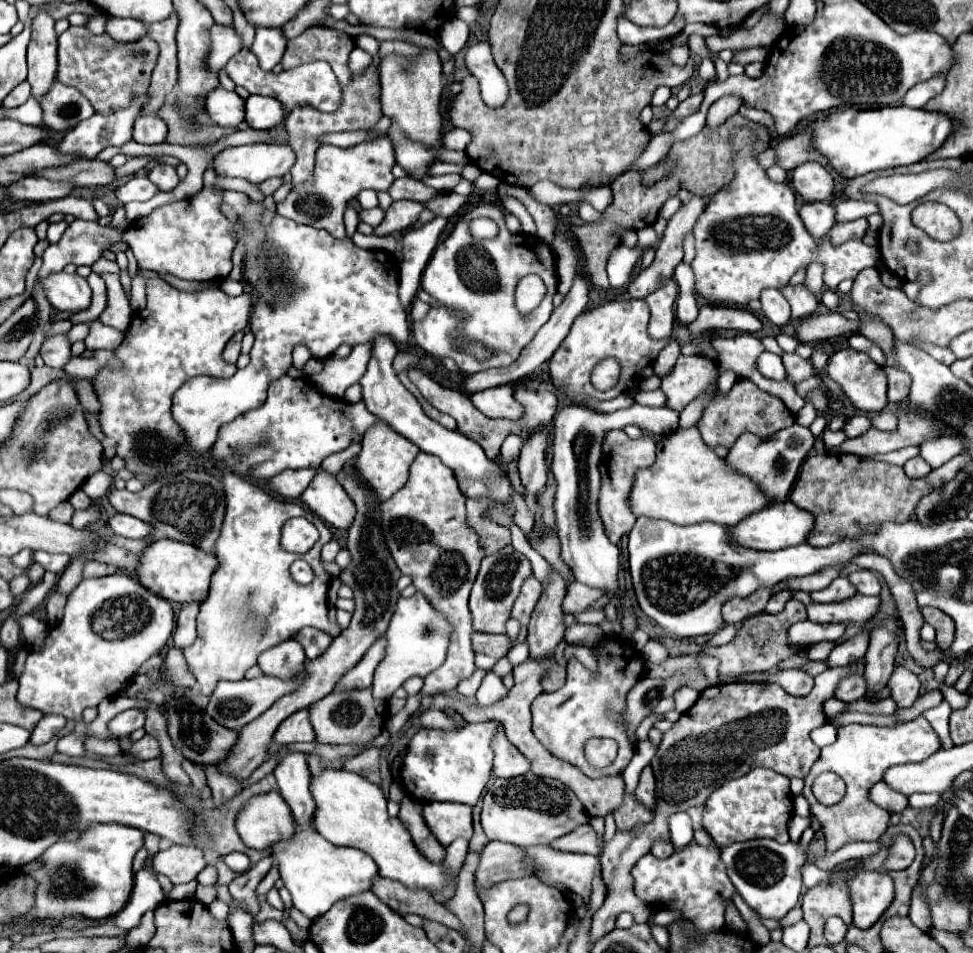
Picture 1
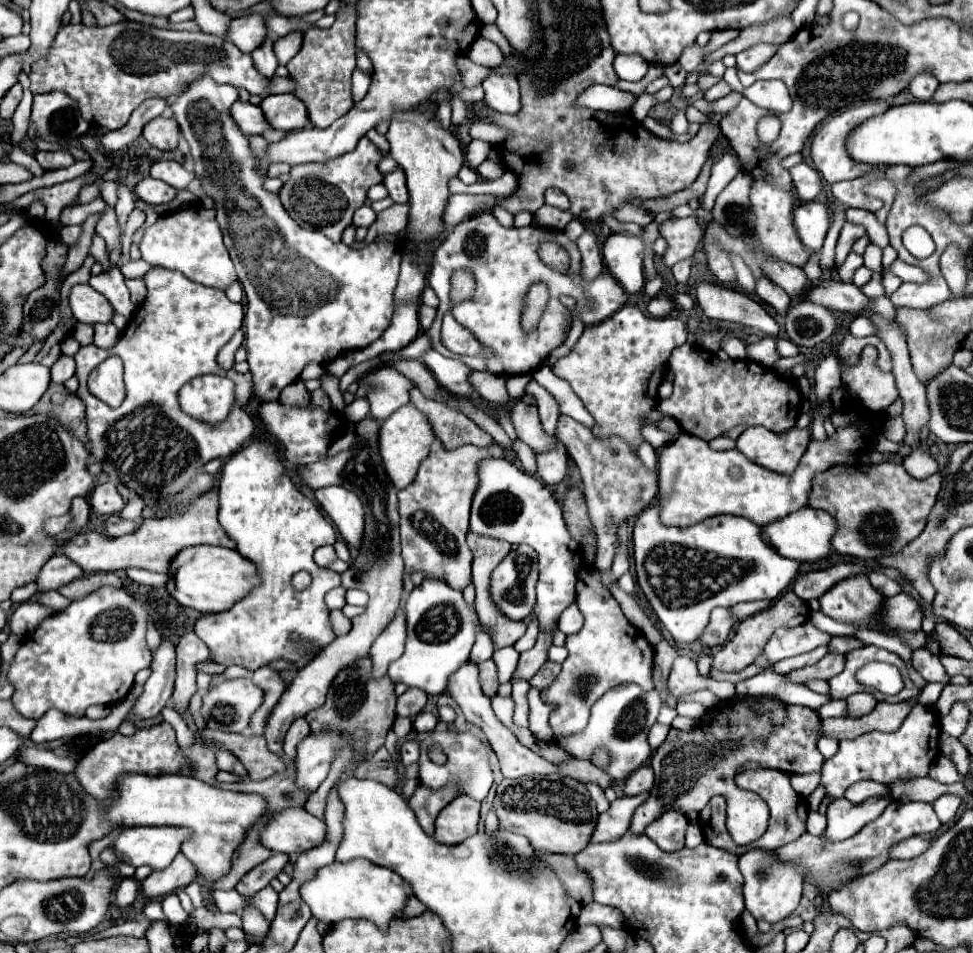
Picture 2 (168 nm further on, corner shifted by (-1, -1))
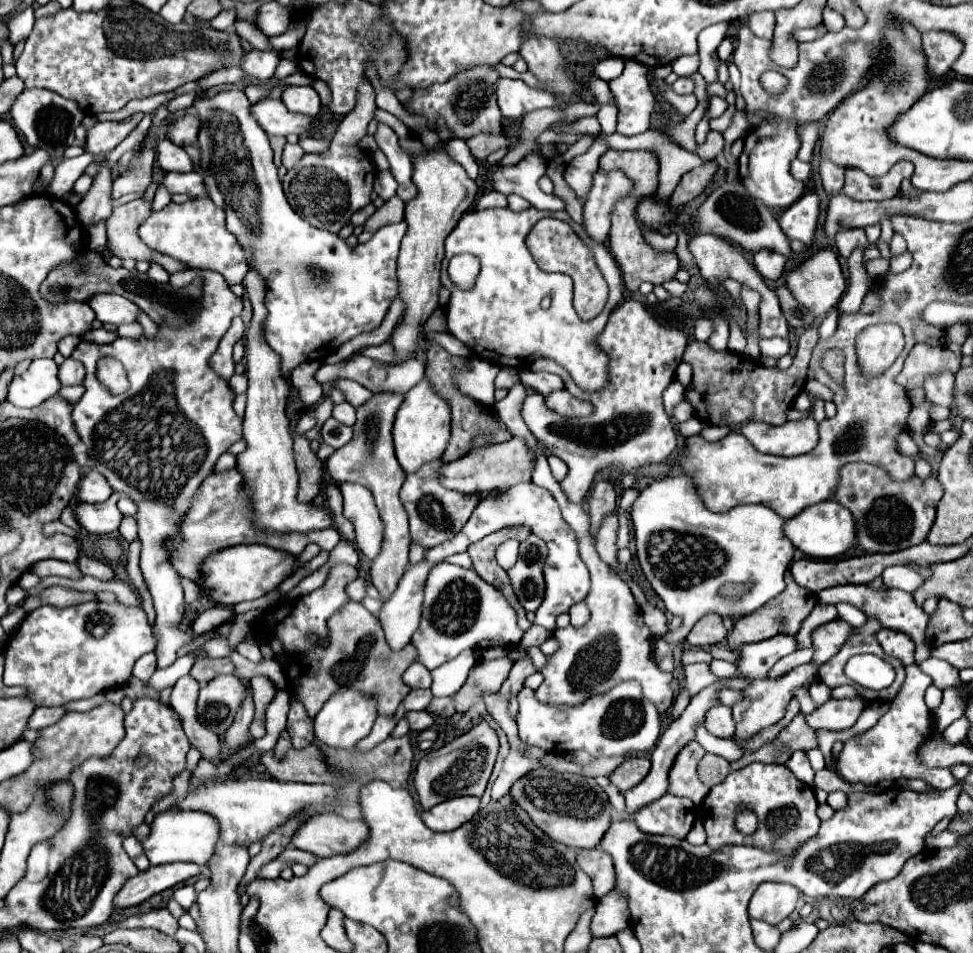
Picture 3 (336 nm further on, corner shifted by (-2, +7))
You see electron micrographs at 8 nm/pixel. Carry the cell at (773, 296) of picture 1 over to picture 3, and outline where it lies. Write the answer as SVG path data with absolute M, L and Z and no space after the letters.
M761 249L755 253L755 269L761 273L763 279L777 281L783 273L785 267L785 257L781 253L771 253L769 249Z

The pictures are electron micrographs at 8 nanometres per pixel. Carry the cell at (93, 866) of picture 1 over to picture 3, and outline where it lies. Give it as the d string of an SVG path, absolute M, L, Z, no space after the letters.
M165 811L155 817L155 821L151 823L151 835L145 841L141 841L141 845L151 865L177 863L177 861L207 865L215 853L217 841L219 841L219 821L215 821L215 817L211 817L209 813Z

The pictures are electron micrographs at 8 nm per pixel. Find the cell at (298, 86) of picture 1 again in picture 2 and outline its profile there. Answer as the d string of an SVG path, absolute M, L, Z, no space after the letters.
M122 21L108 27L64 25L54 39L50 55L32 65L30 91L34 95L64 91L78 101L80 113L88 123L112 131L126 125L130 113L146 97L178 95L202 73L208 73L218 83L242 87L248 93L266 93L270 87L270 79L266 81L258 73L252 57L240 53L224 37Z

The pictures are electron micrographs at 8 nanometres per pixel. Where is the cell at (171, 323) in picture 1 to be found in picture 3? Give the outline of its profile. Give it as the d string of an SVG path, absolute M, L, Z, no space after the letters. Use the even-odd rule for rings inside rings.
M187 269L173 273L169 283L187 287L195 275L205 279L203 307L191 317L191 325L173 329L159 325L157 337L143 335L139 341L117 337L113 343L97 345L81 341L71 353L87 369L85 395L73 407L71 419L87 445L91 467L97 469L113 491L127 495L139 507L135 519L139 523L141 539L141 571L153 595L157 611L157 665L159 669L171 665L179 657L179 649L191 645L193 637L179 629L185 611L181 575L171 565L171 541L193 495L201 483L213 473L217 459L243 437L243 419L233 411L235 393L229 383L209 367L209 357L217 351L221 337L227 333L231 319L243 309L241 297L235 297L225 279L211 269ZM113 357L123 363L129 379L129 389L113 395L97 379L97 361Z

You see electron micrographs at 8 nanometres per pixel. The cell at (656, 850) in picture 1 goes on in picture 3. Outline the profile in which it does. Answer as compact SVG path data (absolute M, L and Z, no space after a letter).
M663 795L661 799L645 805L633 815L633 821L643 833L651 835L671 835L685 839L695 823L693 801L687 797Z

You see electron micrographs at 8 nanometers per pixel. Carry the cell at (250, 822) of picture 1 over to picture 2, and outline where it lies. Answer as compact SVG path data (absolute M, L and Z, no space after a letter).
M286 807L268 819L260 833L260 843L278 853L304 853L324 841L324 821L312 817L302 807Z

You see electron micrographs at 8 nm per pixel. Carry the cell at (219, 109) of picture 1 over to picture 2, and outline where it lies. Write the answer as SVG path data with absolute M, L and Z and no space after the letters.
M236 101L232 105L230 115L234 117L236 125L240 127L240 131L244 135L260 135L264 129L270 129L270 125L266 123L266 119L262 115L262 109L256 107L256 105L252 105L252 103Z

